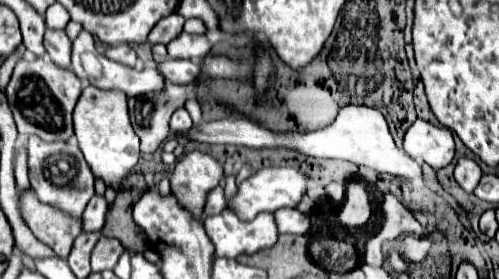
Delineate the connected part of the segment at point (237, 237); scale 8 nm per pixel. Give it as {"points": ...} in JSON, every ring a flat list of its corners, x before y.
{"points":[[228,208,206,220,206,232,216,246,216,256,236,258,270,248,278,240,278,228,272,214,262,212,250,222,242,222]]}

